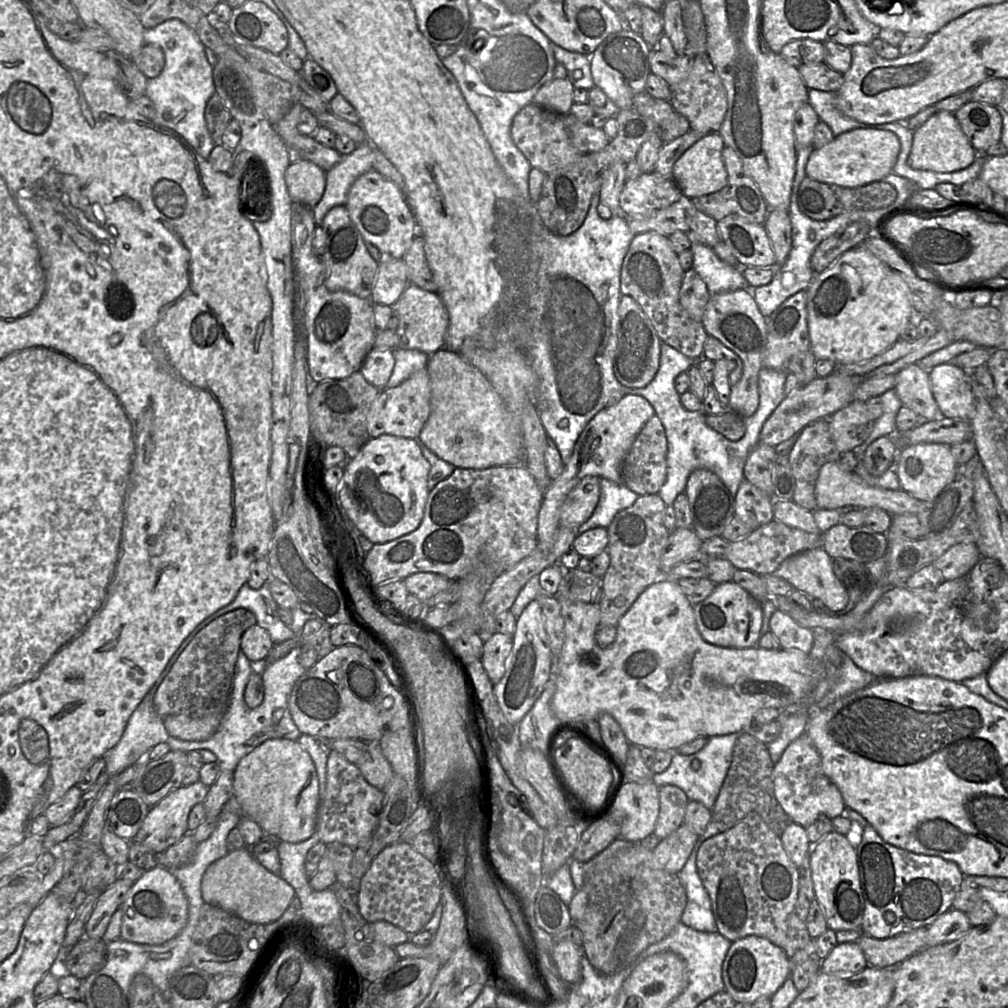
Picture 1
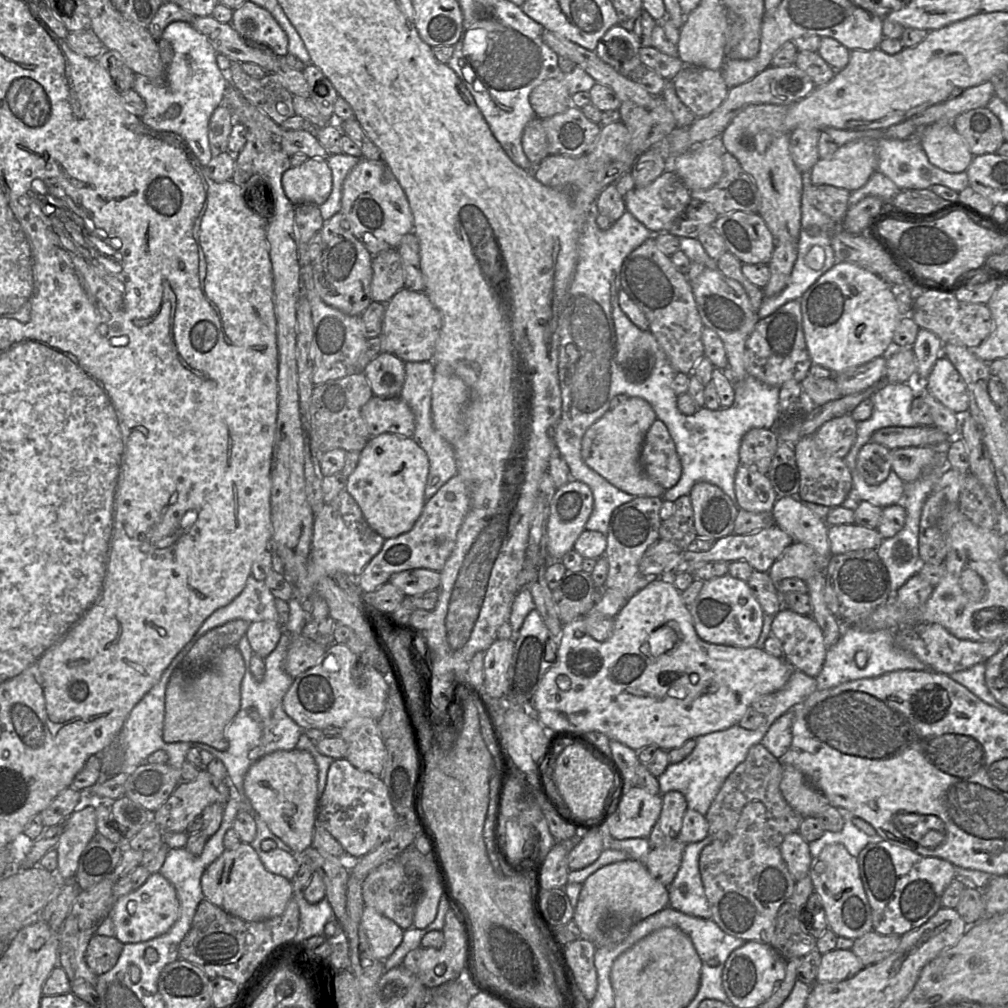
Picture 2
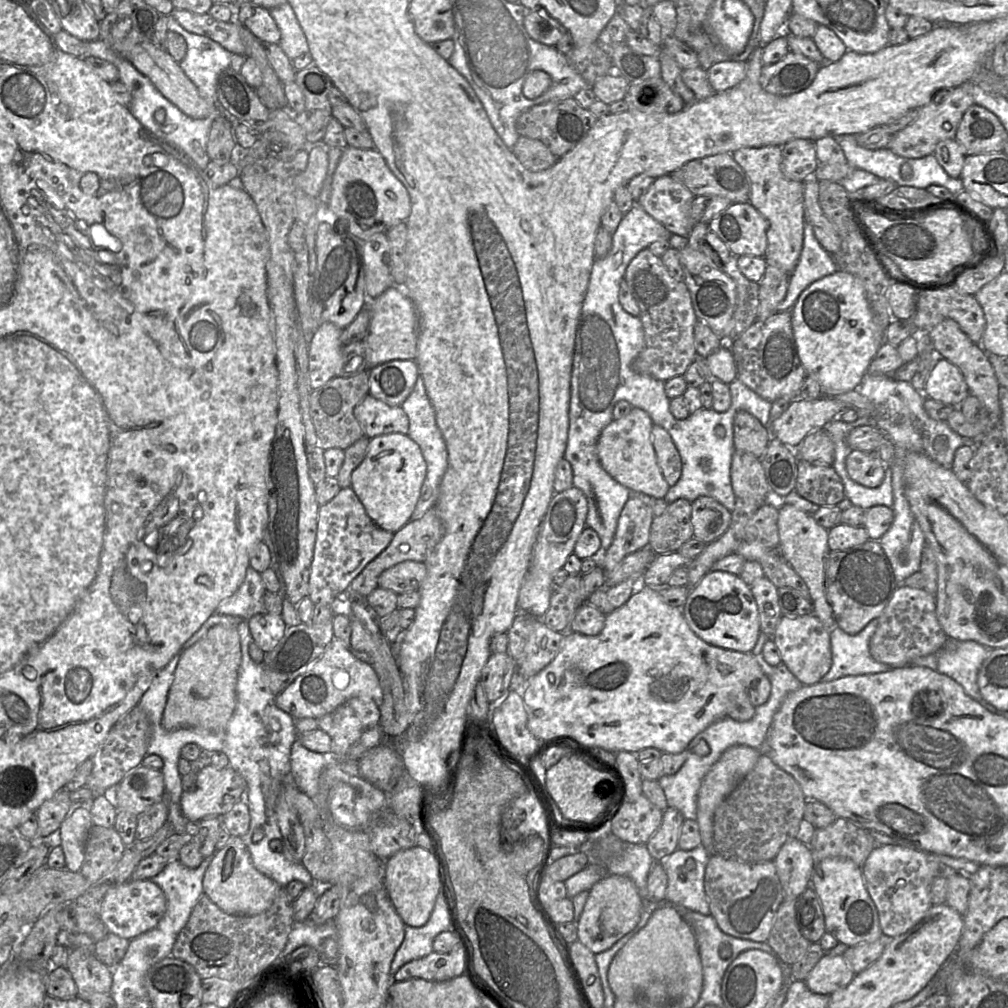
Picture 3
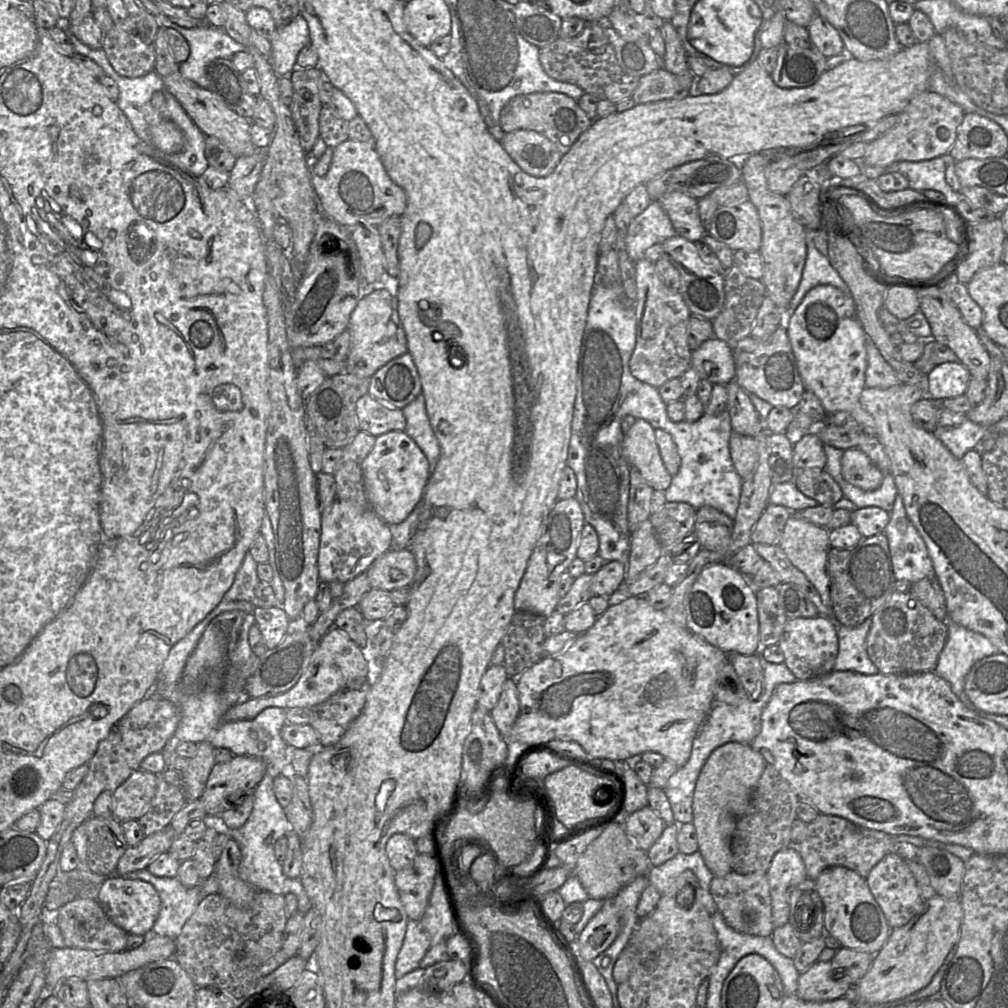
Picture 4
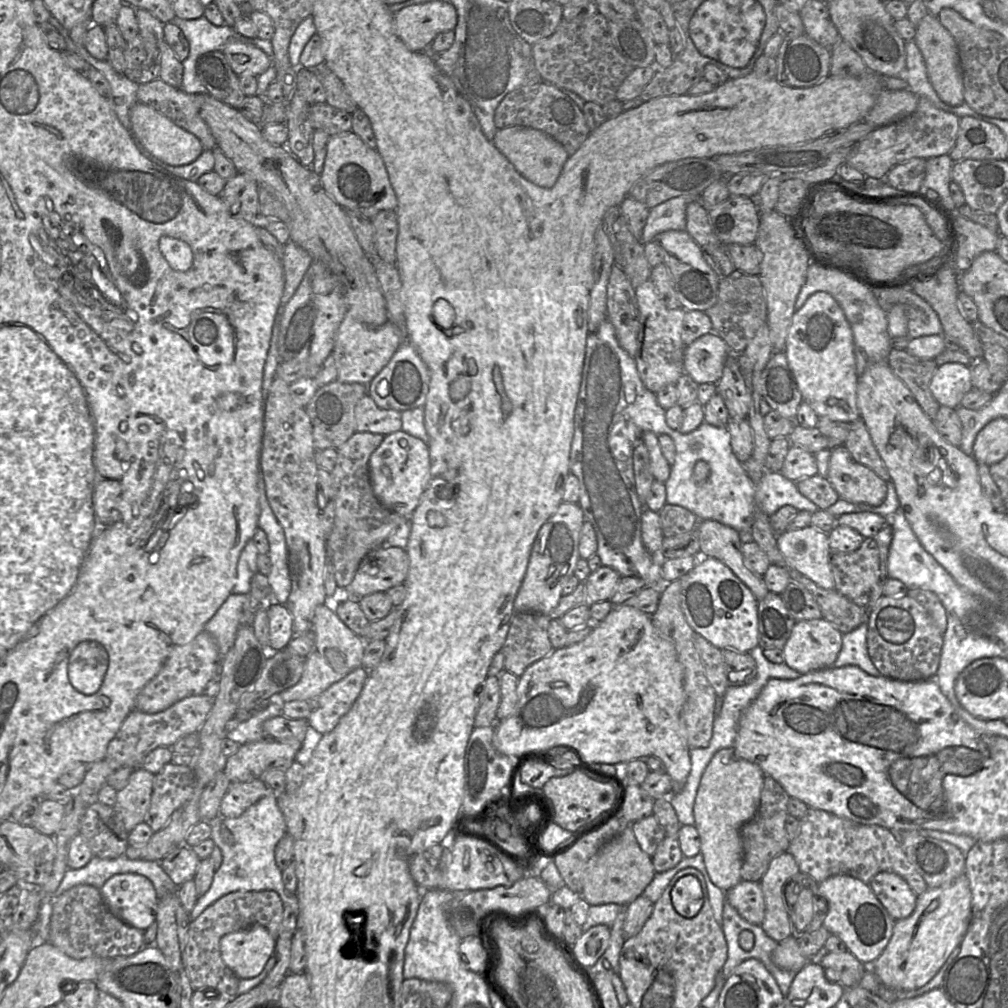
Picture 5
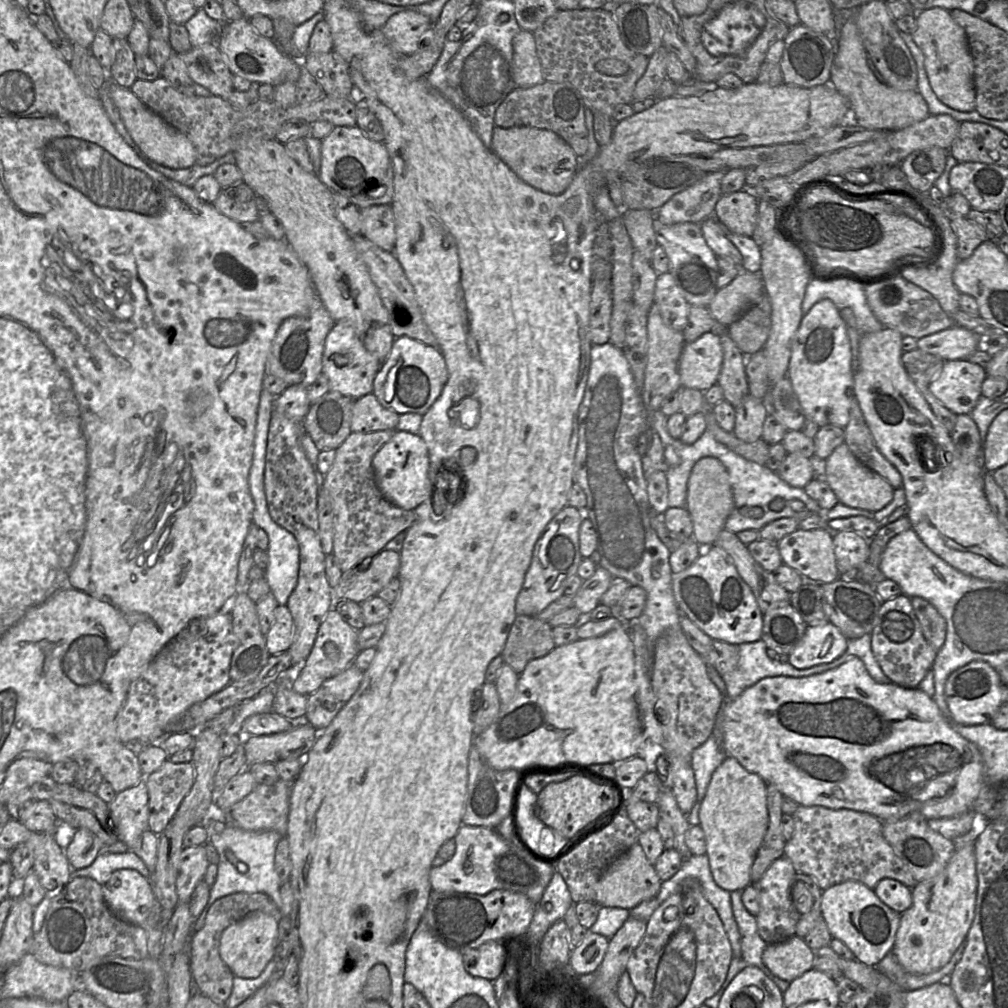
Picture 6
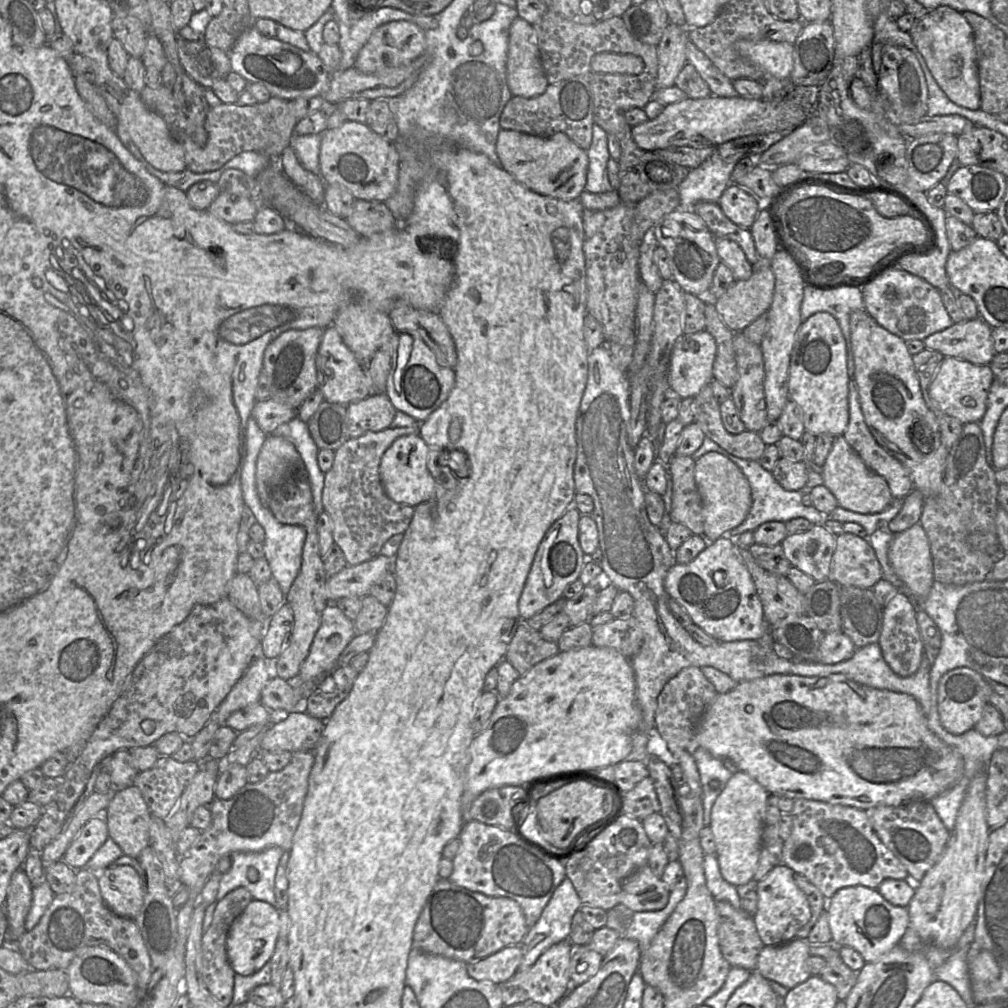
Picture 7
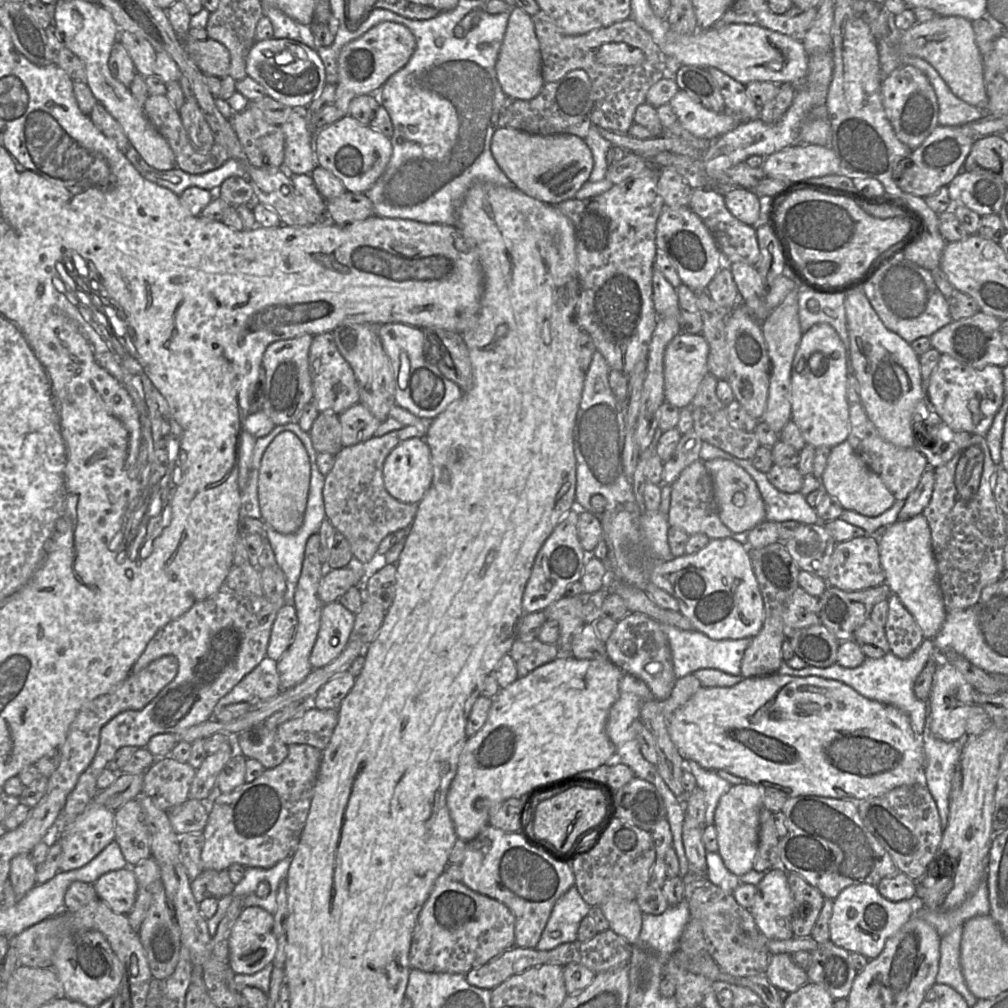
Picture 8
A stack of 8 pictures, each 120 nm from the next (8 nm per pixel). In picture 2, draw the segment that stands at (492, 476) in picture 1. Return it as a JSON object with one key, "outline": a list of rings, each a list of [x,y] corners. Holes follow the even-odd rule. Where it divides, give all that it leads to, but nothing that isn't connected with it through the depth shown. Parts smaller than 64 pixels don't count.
{"outline":[[[456,474],[428,499],[413,528],[397,537],[386,539],[381,550],[368,562],[357,578],[361,593],[367,596],[387,583],[394,573],[425,568],[440,572],[451,555],[457,533],[470,507],[468,486]]]}

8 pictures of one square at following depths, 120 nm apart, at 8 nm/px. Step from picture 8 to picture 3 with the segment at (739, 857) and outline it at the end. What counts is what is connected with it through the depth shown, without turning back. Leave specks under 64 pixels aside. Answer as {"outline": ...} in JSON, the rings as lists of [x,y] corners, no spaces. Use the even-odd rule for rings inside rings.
{"outline":[[[734,745],[726,749],[704,777],[697,798],[697,823],[701,844],[713,854],[713,820],[716,808],[736,788],[738,783],[754,768],[761,752],[746,745]]]}

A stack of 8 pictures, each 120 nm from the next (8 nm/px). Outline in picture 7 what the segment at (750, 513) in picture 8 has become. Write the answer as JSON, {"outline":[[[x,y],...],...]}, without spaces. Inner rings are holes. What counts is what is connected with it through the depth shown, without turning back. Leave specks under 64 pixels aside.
{"outline":[[[708,452],[695,462],[695,482],[702,500],[704,534],[708,542],[722,536],[739,526],[748,516],[752,506],[750,484],[741,469],[727,457]]]}

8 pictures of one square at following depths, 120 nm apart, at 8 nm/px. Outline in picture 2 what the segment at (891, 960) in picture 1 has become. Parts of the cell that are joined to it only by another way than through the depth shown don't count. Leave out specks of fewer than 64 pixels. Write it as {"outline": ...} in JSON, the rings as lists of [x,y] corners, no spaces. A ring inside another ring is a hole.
{"outline":[[[873,930],[854,940],[851,951],[864,967],[891,955],[899,946],[901,936],[881,935]]]}

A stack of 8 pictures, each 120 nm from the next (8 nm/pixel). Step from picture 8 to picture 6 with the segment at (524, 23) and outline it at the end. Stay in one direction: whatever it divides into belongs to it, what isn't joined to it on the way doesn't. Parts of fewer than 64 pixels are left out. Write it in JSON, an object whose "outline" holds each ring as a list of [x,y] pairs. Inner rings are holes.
{"outline":[[[520,30],[512,40],[512,75],[516,87],[529,88],[545,82],[532,32]]]}

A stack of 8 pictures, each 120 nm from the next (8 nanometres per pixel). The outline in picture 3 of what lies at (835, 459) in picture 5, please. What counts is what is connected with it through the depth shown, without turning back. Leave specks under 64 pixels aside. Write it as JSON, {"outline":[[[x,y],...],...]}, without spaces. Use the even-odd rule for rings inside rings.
{"outline":[[[852,450],[846,458],[849,477],[865,487],[878,487],[883,482],[886,468],[887,463],[881,460],[877,450]]]}

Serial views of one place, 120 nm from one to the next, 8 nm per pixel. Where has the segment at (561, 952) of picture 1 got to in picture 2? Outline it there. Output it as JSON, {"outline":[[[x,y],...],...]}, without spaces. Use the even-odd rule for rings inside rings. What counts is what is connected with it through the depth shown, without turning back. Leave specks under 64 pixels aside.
{"outline":[[[579,938],[563,946],[572,978],[585,998],[592,1000],[598,985],[594,965],[595,944],[587,938]]]}

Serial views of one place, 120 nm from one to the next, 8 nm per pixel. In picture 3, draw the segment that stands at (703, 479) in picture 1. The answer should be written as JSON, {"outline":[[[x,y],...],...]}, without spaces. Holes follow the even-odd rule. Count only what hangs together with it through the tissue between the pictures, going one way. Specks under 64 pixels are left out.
{"outline":[[[701,496],[692,502],[694,537],[709,544],[728,529],[732,512],[712,497]]]}

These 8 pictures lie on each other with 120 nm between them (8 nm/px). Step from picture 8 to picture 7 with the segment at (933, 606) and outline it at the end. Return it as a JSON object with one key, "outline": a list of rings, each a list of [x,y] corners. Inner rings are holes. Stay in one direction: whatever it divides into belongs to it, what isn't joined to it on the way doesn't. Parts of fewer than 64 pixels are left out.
{"outline":[[[920,523],[894,534],[888,557],[896,575],[913,599],[924,599],[935,581],[927,535]]]}

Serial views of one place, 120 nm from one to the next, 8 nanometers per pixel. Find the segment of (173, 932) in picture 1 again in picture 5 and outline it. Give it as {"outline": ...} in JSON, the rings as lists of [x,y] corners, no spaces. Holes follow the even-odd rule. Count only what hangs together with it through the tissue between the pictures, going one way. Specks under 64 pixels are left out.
{"outline":[[[134,873],[116,874],[100,891],[110,911],[127,925],[145,931],[156,921],[158,896],[147,877]]]}

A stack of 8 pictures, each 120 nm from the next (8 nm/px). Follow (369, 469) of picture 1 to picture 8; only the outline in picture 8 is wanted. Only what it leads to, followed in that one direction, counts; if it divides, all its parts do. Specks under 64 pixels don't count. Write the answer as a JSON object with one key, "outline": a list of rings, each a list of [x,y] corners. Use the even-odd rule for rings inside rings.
{"outline":[[[423,438],[402,441],[384,462],[385,488],[403,503],[418,504],[430,488],[432,479],[430,448]]]}

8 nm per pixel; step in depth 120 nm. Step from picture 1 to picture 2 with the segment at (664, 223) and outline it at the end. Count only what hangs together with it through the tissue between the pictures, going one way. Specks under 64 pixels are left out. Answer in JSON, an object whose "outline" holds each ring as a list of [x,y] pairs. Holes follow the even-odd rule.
{"outline":[[[691,198],[668,233],[676,237],[697,238],[702,231],[712,226],[718,217],[710,204]]]}

